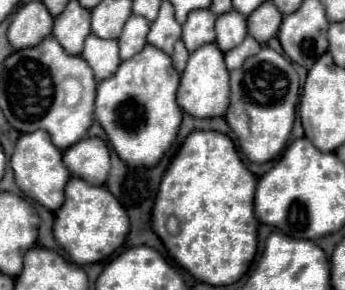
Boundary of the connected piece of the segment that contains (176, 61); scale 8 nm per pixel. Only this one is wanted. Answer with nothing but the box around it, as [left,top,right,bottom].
[171,42,189,72]

